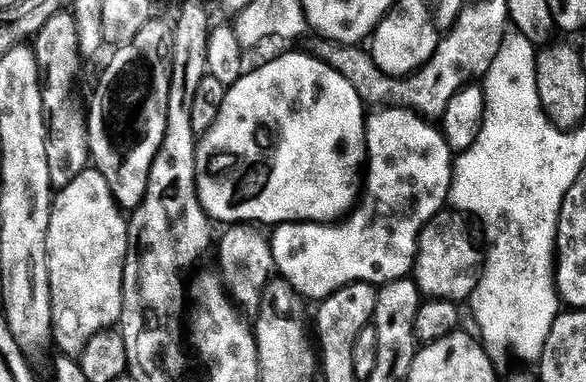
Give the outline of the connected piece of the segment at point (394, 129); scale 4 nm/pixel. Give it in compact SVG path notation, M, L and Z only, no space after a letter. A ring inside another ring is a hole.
M387 106L375 110L366 120L366 154L371 151L374 151L374 167L364 167L364 181L370 185L370 199L359 198L354 210L341 221L329 225L280 223L273 228L274 235L269 236L273 270L303 300L323 301L353 283L387 285L407 278L416 258L419 233L443 210L442 162L448 155L448 148L443 132L437 126L431 125L421 114L403 107ZM386 143L406 143L406 155L386 155Z

